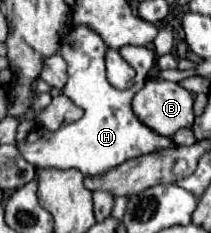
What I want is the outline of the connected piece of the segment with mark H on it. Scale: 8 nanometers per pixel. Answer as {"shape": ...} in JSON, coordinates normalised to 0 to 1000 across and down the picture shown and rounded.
{"shape":[[[370,107],[322,159],[294,176],[284,227],[322,279],[322,356],[294,382],[370,459],[398,468],[398,502],[332,536],[284,545],[275,562],[227,562],[218,545],[171,545],[142,579],[85,614],[104,674],[161,717],[265,717],[265,725],[379,725],[398,751],[493,751],[531,717],[569,700],[701,665],[730,648],[768,648],[796,631],[834,631],[815,588],[749,579],[701,536],[682,536],[645,485],[626,476],[626,416],[682,373],[711,305],[739,279],[739,219],[692,202],[578,202],[569,236],[626,270],[645,296],[645,348],[616,382],[569,391],[531,373],[502,339],[502,185],[483,159],[427,116]]]}

